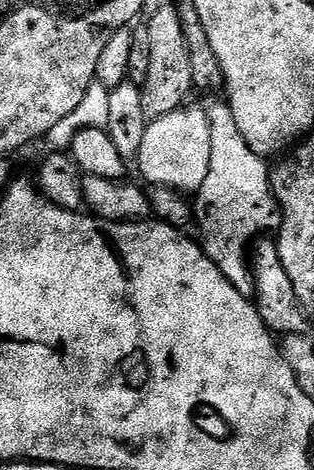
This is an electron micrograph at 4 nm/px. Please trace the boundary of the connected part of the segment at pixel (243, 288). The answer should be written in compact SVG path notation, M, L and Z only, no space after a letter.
M219 101L208 106L206 113L211 122L211 152L209 177L205 177L205 185L201 185L197 193L197 239L209 261L213 261L243 295L250 296L253 288L249 248L254 240L278 232L281 216L271 189L269 167L263 164L266 163L264 156L253 153L253 149L245 145L245 137L241 137L230 107Z

